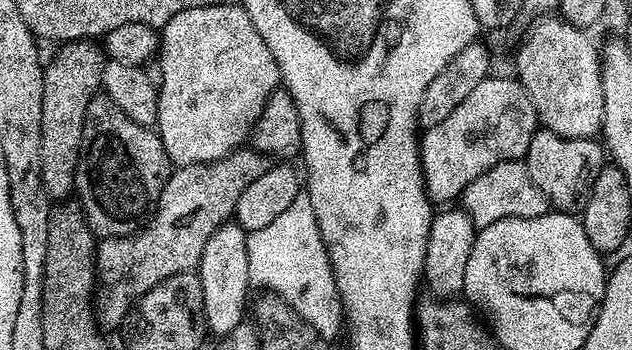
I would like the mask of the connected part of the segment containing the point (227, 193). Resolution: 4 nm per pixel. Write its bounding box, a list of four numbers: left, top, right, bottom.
[96,149,271,329]

